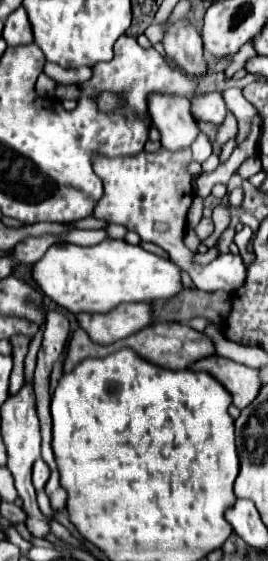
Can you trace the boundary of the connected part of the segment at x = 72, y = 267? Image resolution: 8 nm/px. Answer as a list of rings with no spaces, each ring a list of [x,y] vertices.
[[[105,240],[97,246],[53,244],[33,266],[33,278],[43,294],[75,314],[107,314],[123,302],[169,300],[183,290],[181,270],[173,260],[131,246],[125,240]]]

